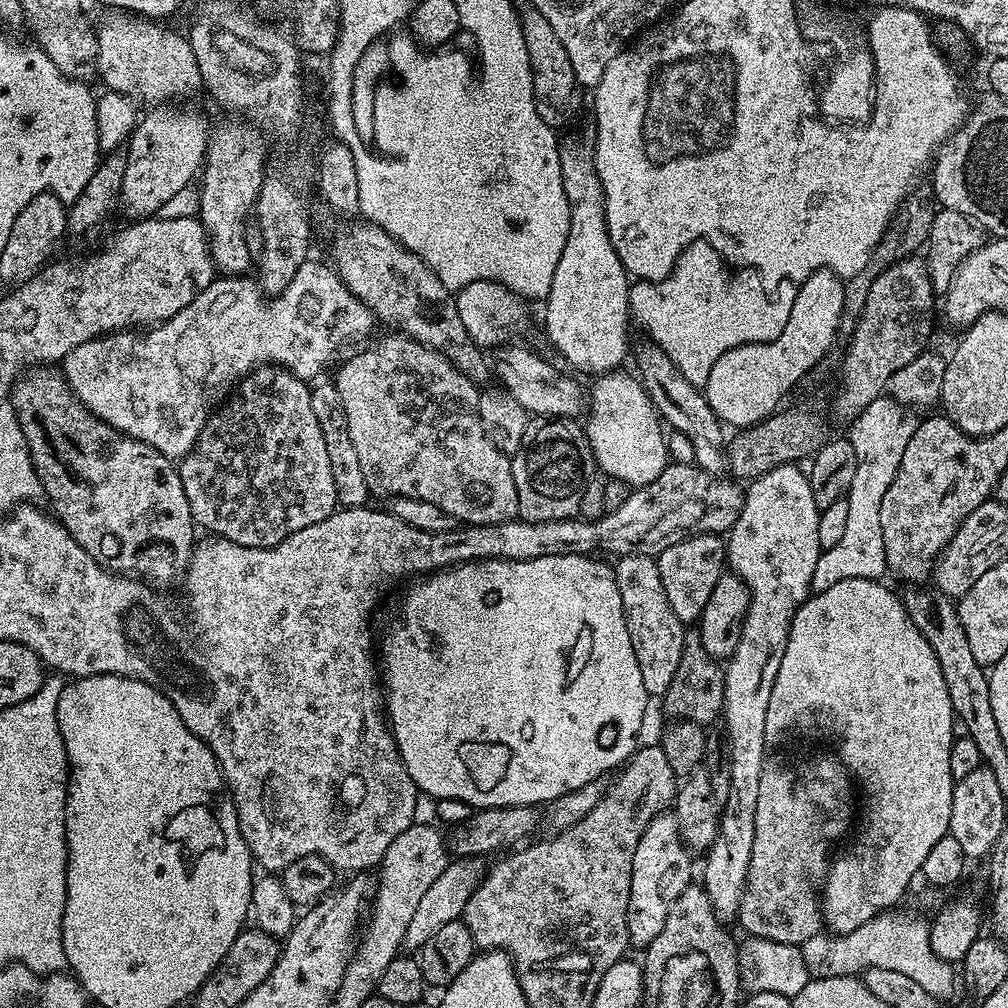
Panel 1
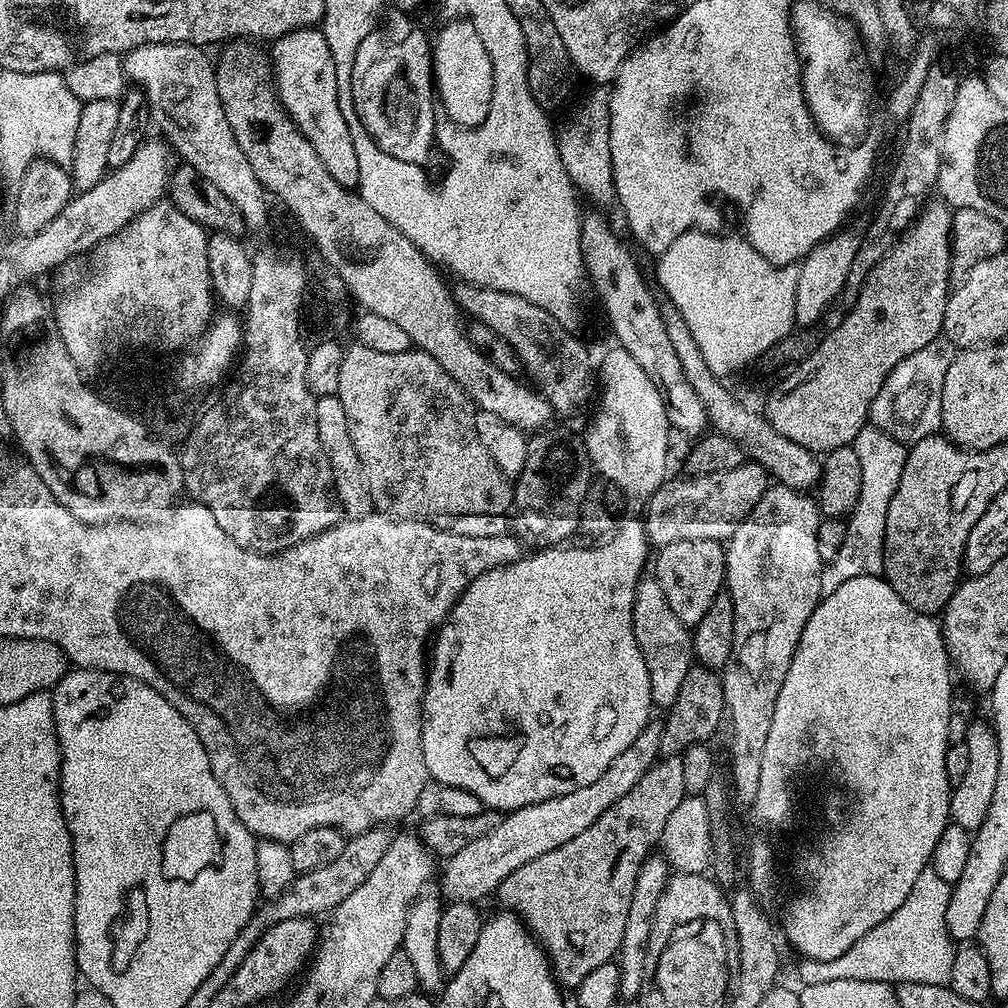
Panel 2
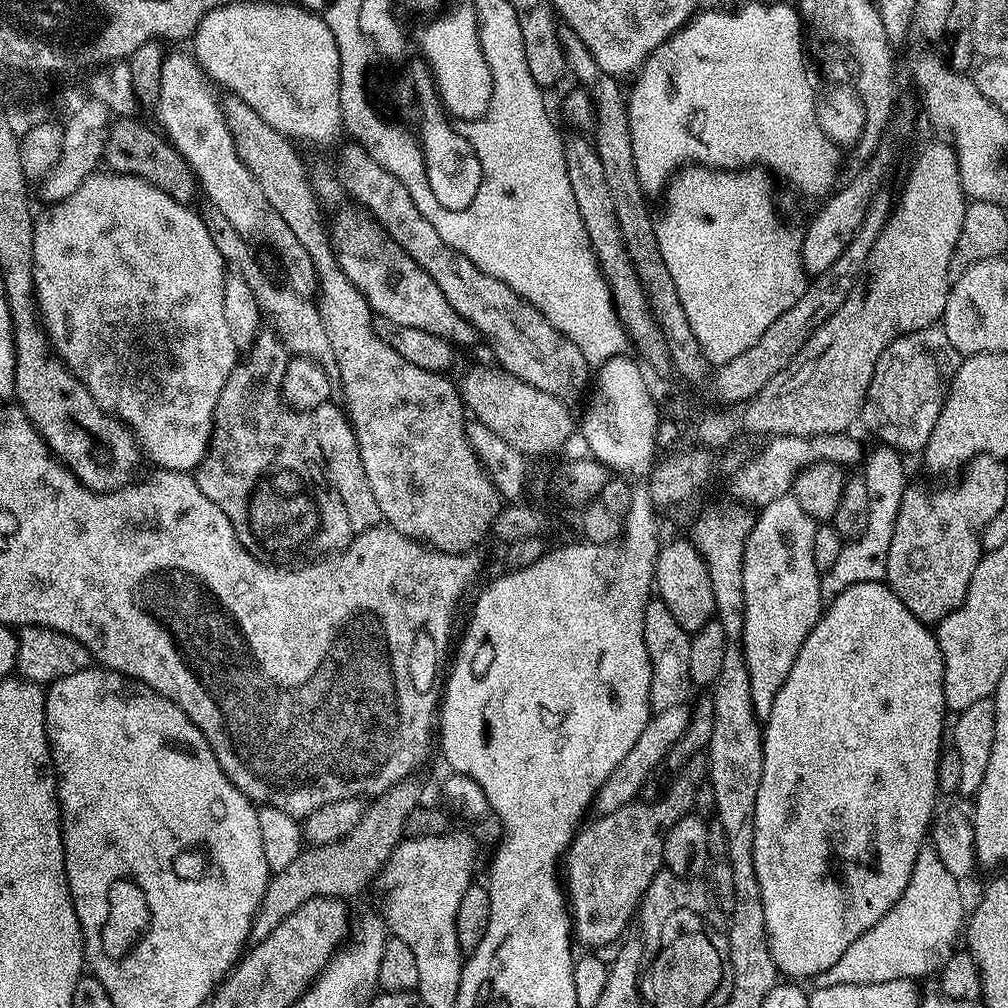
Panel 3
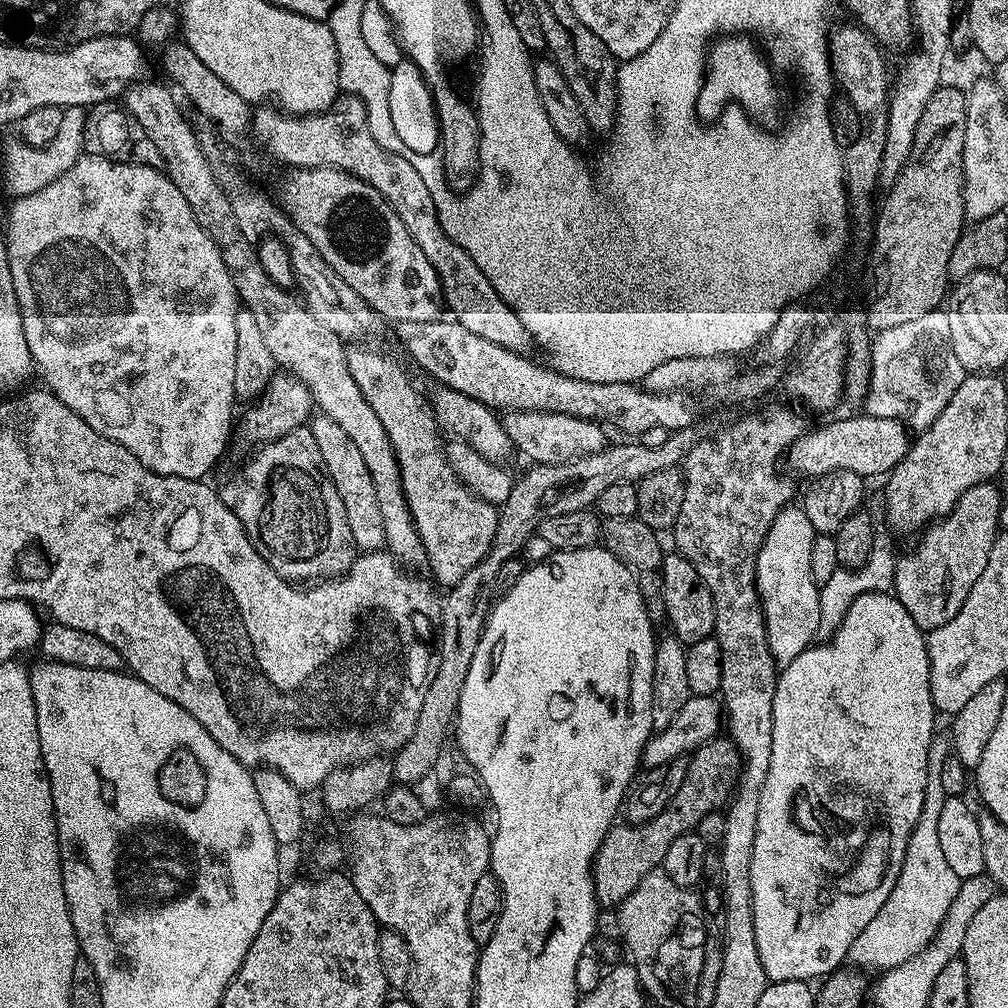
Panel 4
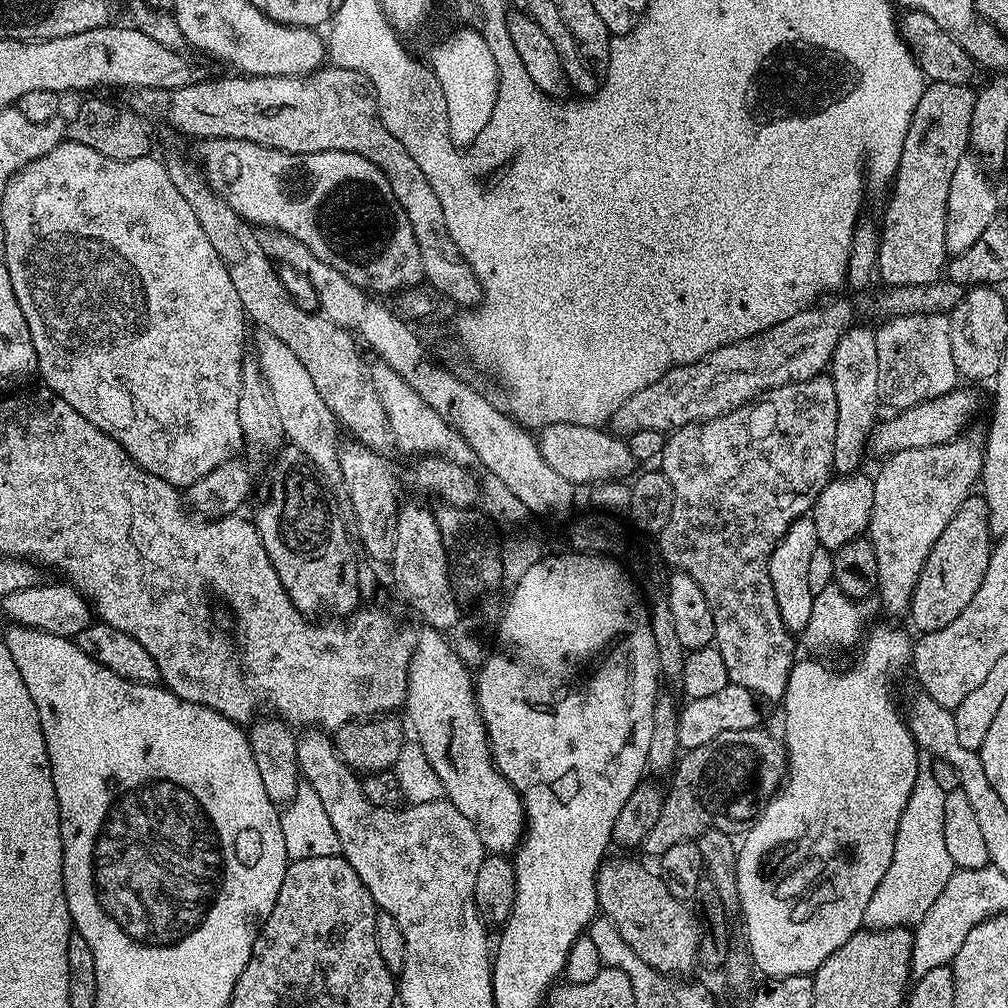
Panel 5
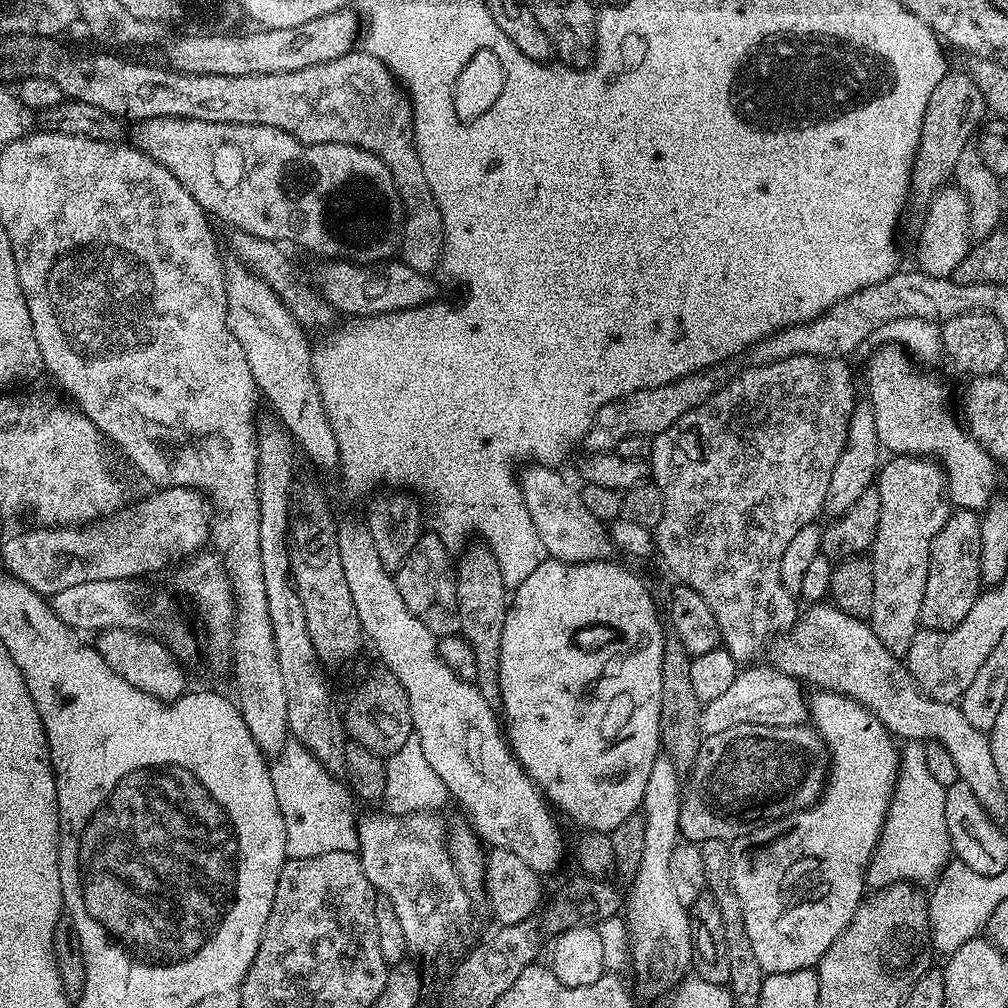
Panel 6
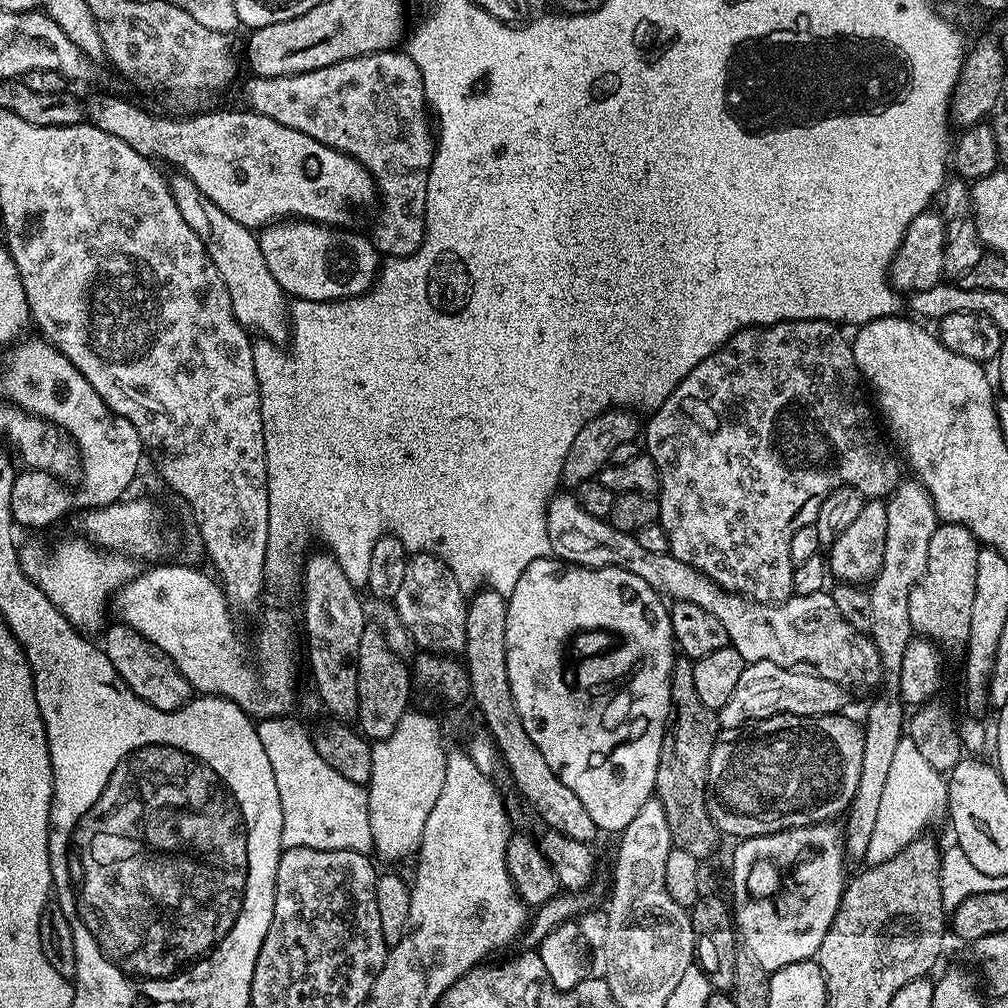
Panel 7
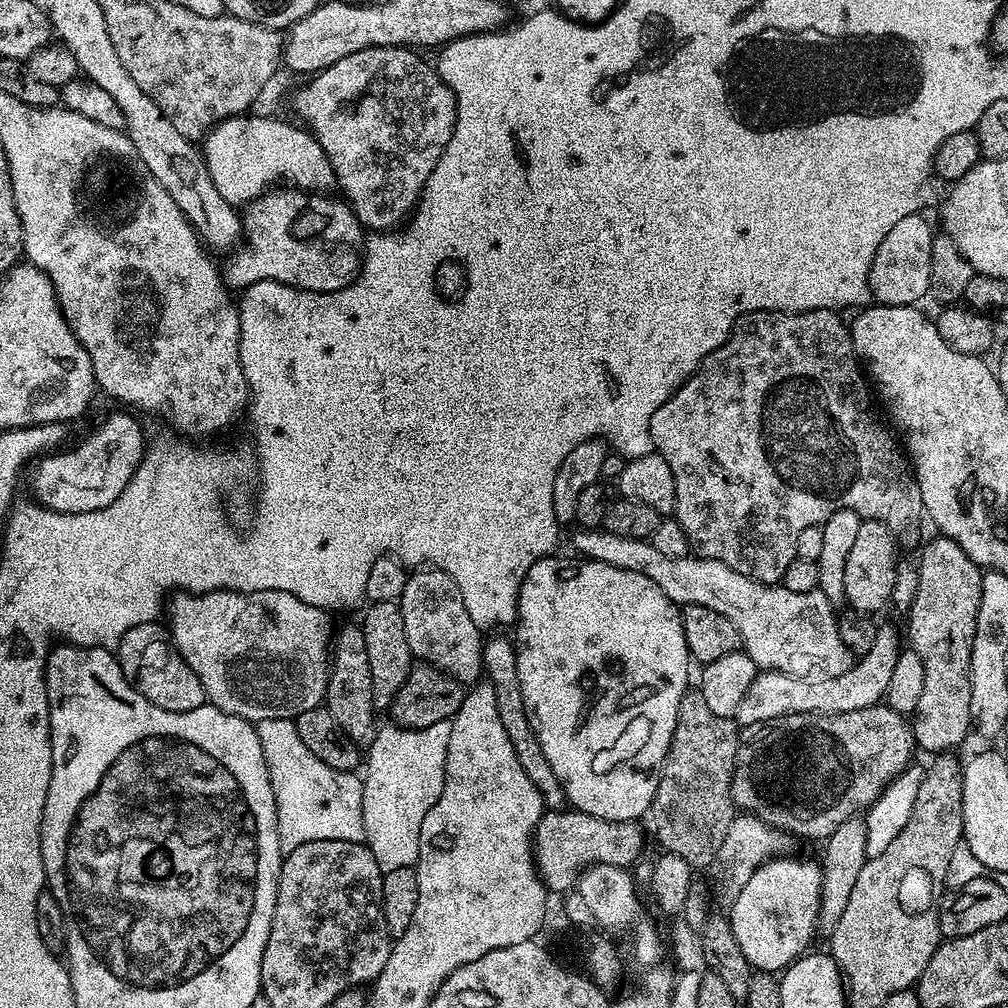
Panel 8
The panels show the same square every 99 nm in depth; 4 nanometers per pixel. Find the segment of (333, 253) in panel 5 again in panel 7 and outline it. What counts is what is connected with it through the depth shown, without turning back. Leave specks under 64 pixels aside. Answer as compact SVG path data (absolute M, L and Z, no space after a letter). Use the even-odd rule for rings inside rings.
M96 92L89 100L86 100L87 123L93 124L98 130L106 130L106 134L114 134L114 138L126 142L126 146L130 146L130 150L138 150L138 154L155 158L157 161L169 160L170 163L177 164L177 166L180 167L177 169L179 169L183 175L188 176L194 182L194 186L198 186L198 190L202 190L202 194L206 194L206 198L210 198L210 202L214 202L214 206L219 206L221 210L226 210L226 214L230 214L230 218L234 218L234 222L242 222L242 226L246 226L247 228L263 230L267 228L269 224L295 218L298 220L311 220L314 224L326 224L329 228L356 230L361 227L359 224L362 223L372 211L372 215L377 211L378 193L376 191L376 179L371 176L353 156L348 156L345 152L334 150L330 146L326 146L322 142L318 142L298 130L290 130L290 126L282 126L282 122L278 122L274 118L266 118L262 114L251 110L243 111L244 112L200 112L197 116L184 116L181 120L175 120L172 116L155 116L154 113L147 112L146 109L139 108L138 105L131 104L130 101L124 98L110 96L106 92Z

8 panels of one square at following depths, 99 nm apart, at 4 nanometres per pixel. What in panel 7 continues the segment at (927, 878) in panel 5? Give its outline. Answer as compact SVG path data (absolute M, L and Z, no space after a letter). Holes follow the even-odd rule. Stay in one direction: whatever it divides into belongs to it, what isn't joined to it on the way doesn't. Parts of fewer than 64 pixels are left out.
M904 734L895 747L894 759L887 773L886 786L879 799L878 818L871 831L870 846L864 860L869 865L881 864L898 854L910 842L921 839L935 816L943 817L948 807L948 781L945 773L934 770L918 750L914 738Z

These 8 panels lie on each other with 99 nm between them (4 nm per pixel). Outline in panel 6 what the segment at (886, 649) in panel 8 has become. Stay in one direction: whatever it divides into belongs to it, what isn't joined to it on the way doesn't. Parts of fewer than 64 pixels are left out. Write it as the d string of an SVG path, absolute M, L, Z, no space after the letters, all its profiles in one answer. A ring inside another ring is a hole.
M748 666L737 671L733 684L711 702L703 705L700 709L700 730L704 736L722 734L722 730L730 730L739 724L757 724L758 726L794 726L803 724L809 719L810 708L806 703L806 692L801 681L795 680L793 676L788 676L775 666L768 668L756 668L760 666Z

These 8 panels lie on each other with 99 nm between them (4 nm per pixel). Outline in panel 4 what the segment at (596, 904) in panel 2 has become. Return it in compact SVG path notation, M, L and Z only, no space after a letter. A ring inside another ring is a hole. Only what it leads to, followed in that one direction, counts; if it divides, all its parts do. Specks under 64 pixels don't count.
M731 739L710 740L691 753L682 786L678 786L674 798L670 798L666 810L662 810L658 818L650 818L650 822L645 824L613 824L606 838L602 838L602 846L598 846L598 854L592 862L597 905L601 909L619 906L626 897L632 895L638 882L642 882L648 872L657 871L663 865L666 850L670 850L674 838L695 830L707 812L723 809L740 778L741 767L740 752Z

